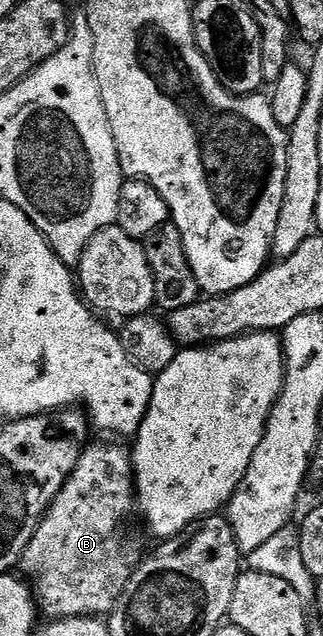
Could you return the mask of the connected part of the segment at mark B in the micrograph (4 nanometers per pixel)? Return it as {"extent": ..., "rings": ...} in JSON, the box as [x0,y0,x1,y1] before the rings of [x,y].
{"extent":[19,445,139,620],"rings":[[[93,445],[82,449],[75,472],[41,517],[19,563],[20,573],[31,583],[38,611],[49,620],[108,616],[139,561],[136,548],[127,539],[117,538],[125,517],[135,510],[130,451]]]}

